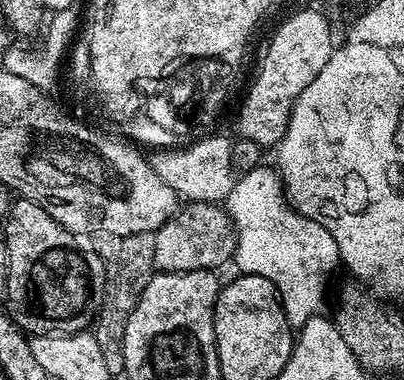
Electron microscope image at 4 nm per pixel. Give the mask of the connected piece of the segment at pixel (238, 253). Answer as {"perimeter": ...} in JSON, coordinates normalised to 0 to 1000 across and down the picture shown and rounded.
{"perimeter":[[[678,437],[606,445],[582,471],[554,545],[579,589],[584,639],[574,684],[582,697],[589,692],[587,713],[611,726],[663,732],[663,742],[683,753],[720,866],[745,866],[748,855],[780,839],[795,824],[787,818],[807,800],[807,745],[814,742],[827,703],[839,703],[842,695],[832,626],[822,626],[822,616],[812,616],[792,584],[748,566],[728,547],[698,492],[696,461]]]}

